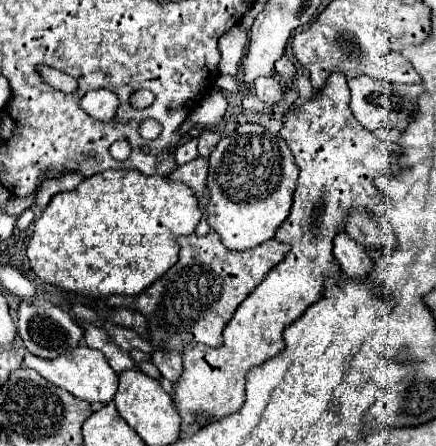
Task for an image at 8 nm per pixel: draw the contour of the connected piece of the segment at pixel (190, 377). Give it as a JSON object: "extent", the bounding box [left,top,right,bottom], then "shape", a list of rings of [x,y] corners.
{"extent":[174,74,400,430],"shape":[[[332,74],[324,90],[300,106],[296,114],[288,116],[280,136],[292,150],[300,170],[292,212],[276,232],[276,240],[288,244],[290,252],[238,306],[224,330],[224,344],[220,348],[190,344],[182,352],[184,372],[174,386],[174,404],[182,416],[182,430],[194,426],[196,414],[206,412],[212,414],[214,420],[220,420],[240,410],[246,400],[244,384],[248,370],[260,366],[284,348],[284,328],[324,296],[328,278],[342,278],[340,264],[330,252],[336,234],[344,232],[350,210],[368,208],[368,214],[378,224],[384,224],[384,218],[376,216],[374,208],[386,204],[386,196],[378,194],[374,180],[400,174],[398,150],[376,138],[354,118],[350,112],[350,88],[342,74]]]}

